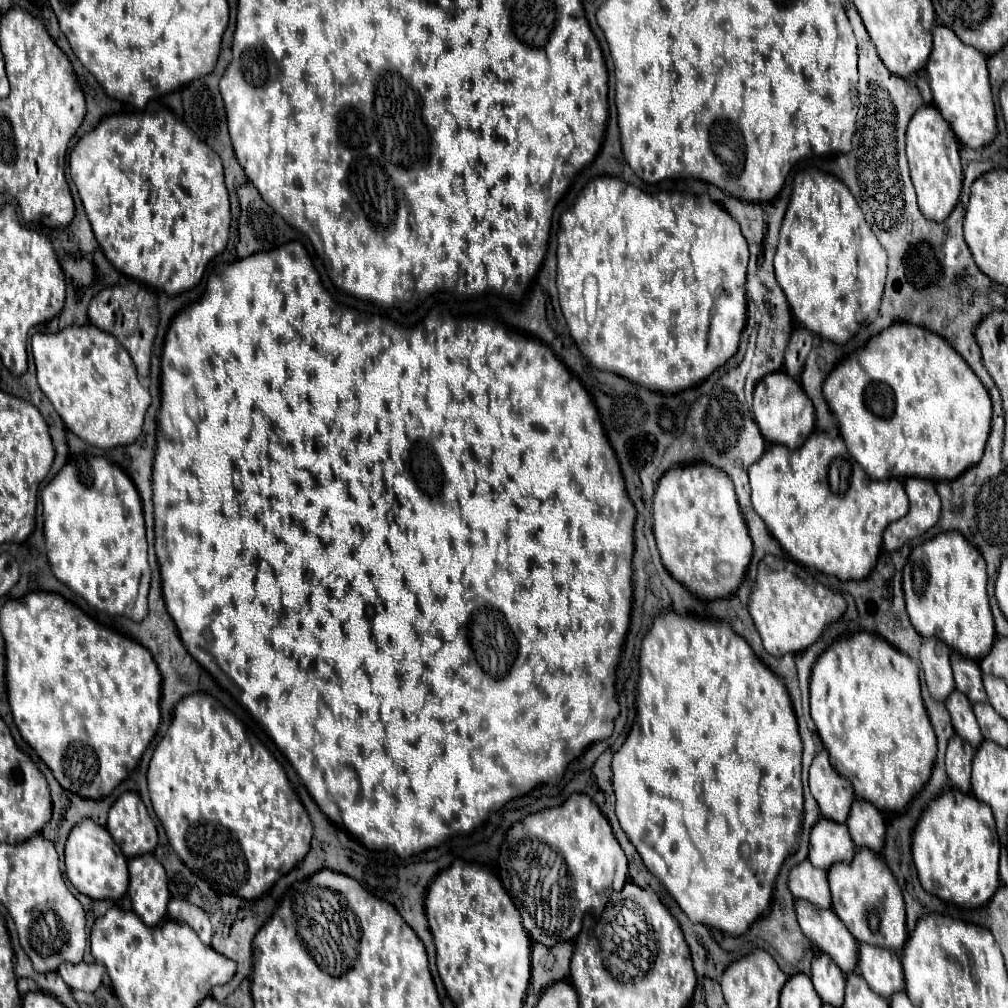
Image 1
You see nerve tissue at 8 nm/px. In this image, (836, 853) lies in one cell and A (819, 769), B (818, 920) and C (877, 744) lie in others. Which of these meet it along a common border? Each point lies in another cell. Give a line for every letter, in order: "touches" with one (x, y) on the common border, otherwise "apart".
A: touches (833, 820)
B: apart
C: apart

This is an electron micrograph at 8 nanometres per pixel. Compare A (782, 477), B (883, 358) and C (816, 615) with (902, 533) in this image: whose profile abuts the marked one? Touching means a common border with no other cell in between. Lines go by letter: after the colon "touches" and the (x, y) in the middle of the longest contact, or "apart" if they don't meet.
A: touches (900, 517)
B: touches (921, 477)
C: apart

